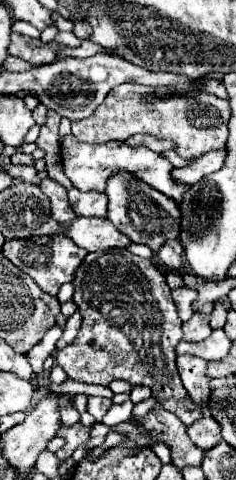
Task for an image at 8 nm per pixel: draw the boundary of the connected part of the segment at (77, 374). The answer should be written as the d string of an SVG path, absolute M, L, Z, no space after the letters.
M97 251L86 255L82 269L78 269L76 279L72 281L76 289L74 301L78 305L78 311L84 317L82 327L72 345L56 351L56 363L68 373L70 379L76 379L82 383L108 385L114 379L124 379L130 385L146 385L152 389L154 399L158 403L154 403L152 397L138 403L132 411L132 417L142 419L150 409L154 409L156 405L162 405L162 409L172 411L188 427L202 417L202 409L190 399L176 371L176 345L182 339L182 321L172 301L170 287L166 285L166 277L148 259L140 259L134 255L134 269L126 269L126 267L130 267L128 253L118 255L118 253Z

